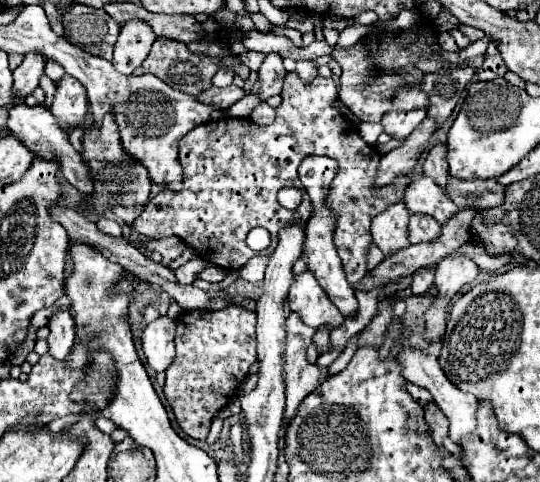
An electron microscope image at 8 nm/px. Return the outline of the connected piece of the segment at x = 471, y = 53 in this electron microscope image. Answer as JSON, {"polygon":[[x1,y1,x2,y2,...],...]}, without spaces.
{"polygon":[[485,35,483,39,472,42,468,47,461,49,456,54,462,59,469,59,478,55,485,55,488,44,489,36]]}

